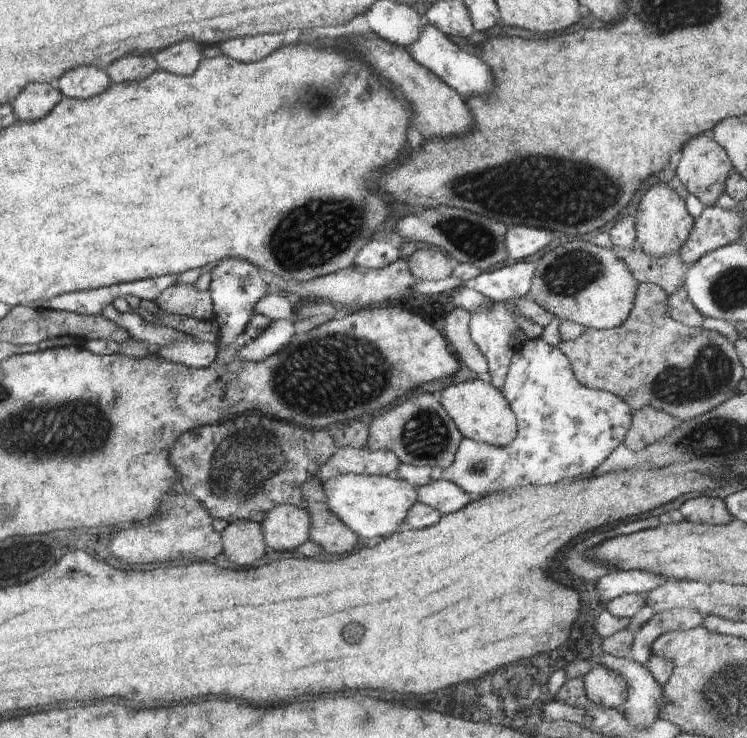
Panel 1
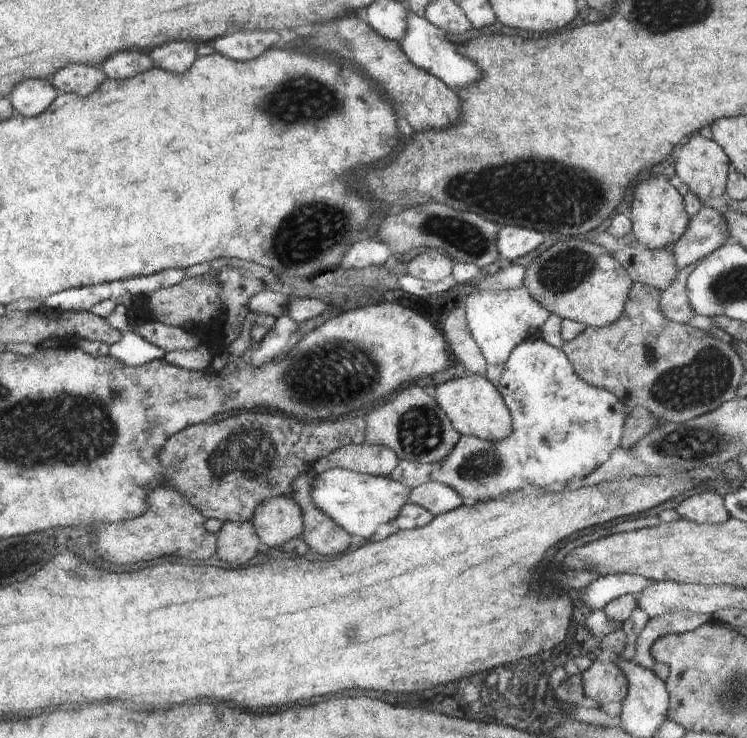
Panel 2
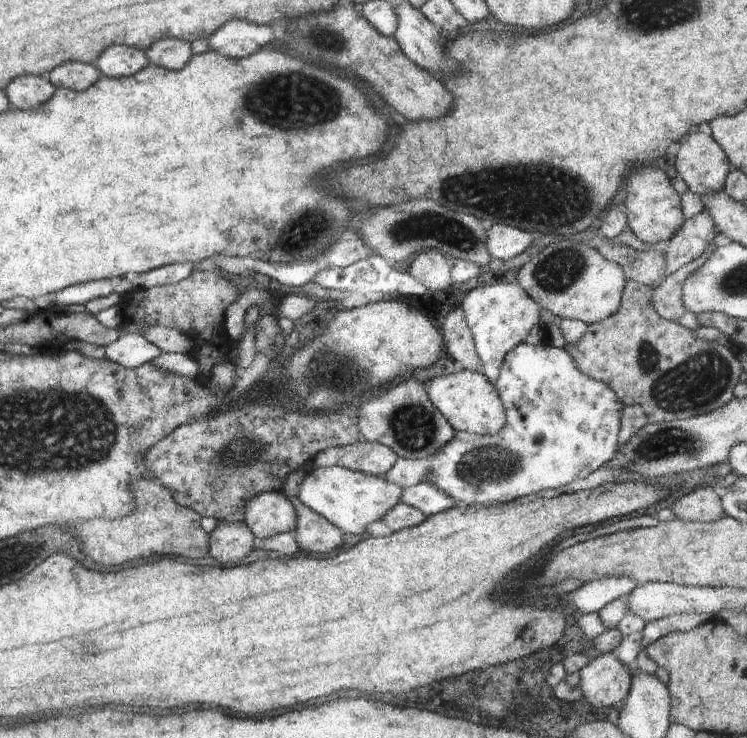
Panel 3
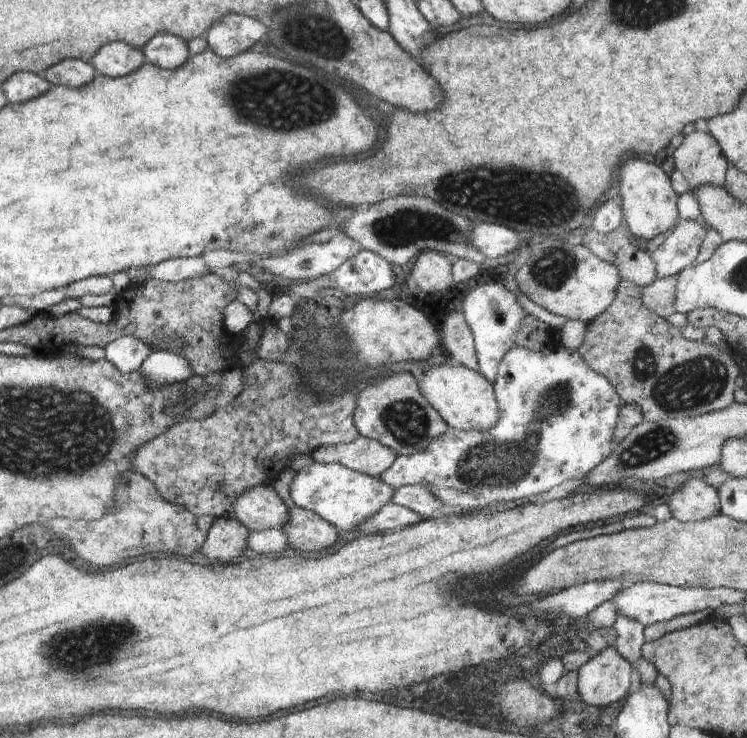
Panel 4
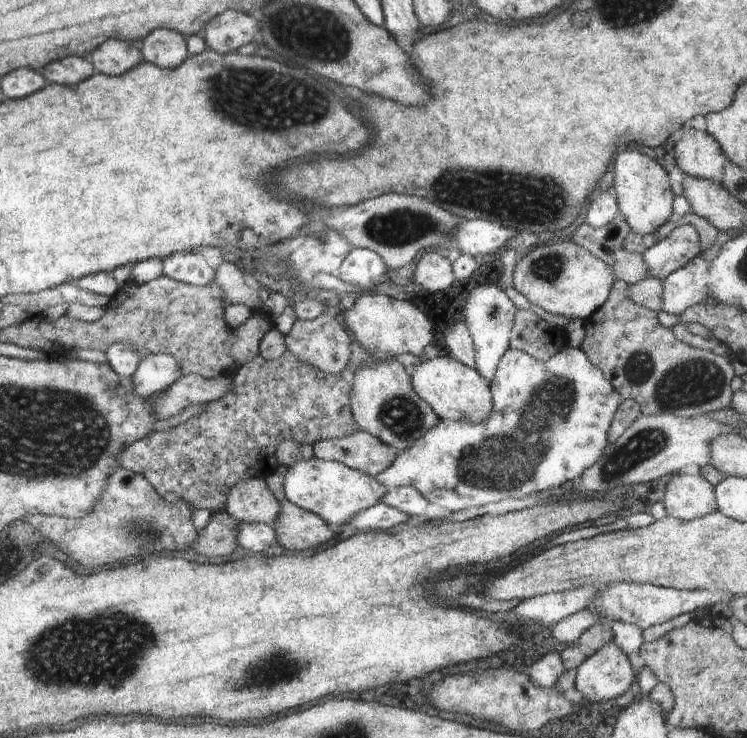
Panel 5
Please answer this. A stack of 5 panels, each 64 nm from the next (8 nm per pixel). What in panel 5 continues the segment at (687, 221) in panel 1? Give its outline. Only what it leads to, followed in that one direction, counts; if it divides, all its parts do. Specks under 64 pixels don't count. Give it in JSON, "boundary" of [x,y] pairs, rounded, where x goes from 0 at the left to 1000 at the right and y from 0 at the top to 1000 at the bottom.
{"boundary":[[[846,201],[827,206],[821,218],[822,256],[819,262],[826,270],[829,286],[837,293],[842,312],[857,320],[876,317],[902,290],[900,274],[904,264],[896,245],[900,237],[893,234],[878,217]]]}

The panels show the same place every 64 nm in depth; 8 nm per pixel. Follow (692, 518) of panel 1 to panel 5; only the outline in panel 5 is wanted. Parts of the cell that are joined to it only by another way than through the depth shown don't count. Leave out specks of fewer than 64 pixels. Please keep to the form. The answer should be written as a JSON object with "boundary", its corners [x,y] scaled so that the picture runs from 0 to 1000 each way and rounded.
{"boundary":[[[912,642],[898,648],[892,663],[881,668],[892,694],[910,705],[926,705],[959,691],[954,659],[937,644]]]}

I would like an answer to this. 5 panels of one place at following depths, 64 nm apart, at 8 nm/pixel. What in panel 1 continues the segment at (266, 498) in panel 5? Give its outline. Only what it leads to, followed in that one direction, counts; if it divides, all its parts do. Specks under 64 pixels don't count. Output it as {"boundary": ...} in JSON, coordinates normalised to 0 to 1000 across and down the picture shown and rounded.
{"boundary":[[[375,683],[361,688],[348,713],[353,734],[368,749],[391,748],[415,733],[415,699],[398,686]]]}

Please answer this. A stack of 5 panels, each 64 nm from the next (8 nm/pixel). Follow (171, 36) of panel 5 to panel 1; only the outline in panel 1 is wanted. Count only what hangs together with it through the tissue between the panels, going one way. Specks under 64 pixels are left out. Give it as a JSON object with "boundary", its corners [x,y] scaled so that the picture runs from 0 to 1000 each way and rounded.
{"boundary":[[[257,54],[238,57],[233,62],[225,62],[222,68],[209,70],[206,81],[214,87],[217,95],[225,95],[238,103],[254,103],[265,92],[265,84],[270,81],[268,68],[270,65]]]}

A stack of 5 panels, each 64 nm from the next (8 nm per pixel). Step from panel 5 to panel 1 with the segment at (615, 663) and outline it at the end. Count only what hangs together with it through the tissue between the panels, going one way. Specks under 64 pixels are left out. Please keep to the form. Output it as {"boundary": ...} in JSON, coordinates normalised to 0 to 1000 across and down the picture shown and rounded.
{"boundary":[[[794,901],[780,916],[780,924],[786,944],[795,955],[822,961],[838,954],[839,924],[823,908]]]}

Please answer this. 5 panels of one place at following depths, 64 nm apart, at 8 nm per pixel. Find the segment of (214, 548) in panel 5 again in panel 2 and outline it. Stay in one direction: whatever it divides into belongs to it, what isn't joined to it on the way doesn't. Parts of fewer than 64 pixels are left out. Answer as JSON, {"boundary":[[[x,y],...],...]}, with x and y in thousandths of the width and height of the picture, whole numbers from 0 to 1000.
{"boundary":[[[300,707],[289,722],[289,753],[311,767],[327,767],[352,745],[337,707]]]}

